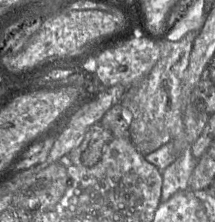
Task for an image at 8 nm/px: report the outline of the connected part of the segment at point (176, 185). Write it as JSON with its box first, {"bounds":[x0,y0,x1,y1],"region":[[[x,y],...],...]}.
{"bounds":[161,147,197,203],"region":[[[189,147],[162,171],[161,203],[169,200],[174,194],[189,189],[189,181],[196,163],[197,159]]]}

